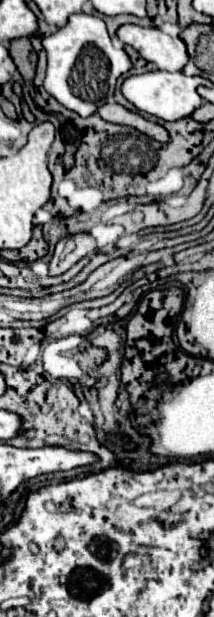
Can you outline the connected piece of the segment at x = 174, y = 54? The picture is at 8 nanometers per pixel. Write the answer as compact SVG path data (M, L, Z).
M123 25L117 31L121 43L131 45L145 61L153 63L157 69L183 71L189 61L187 47L181 39L173 39L155 27Z

